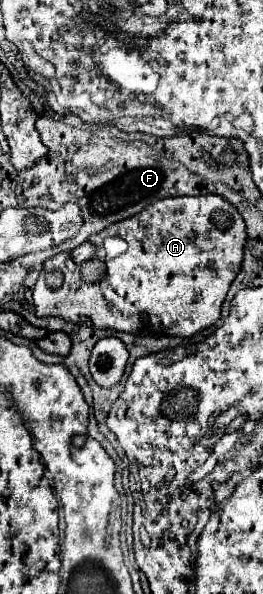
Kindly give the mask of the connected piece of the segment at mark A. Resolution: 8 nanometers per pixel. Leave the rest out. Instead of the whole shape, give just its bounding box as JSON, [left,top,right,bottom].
[33,195,245,337]

